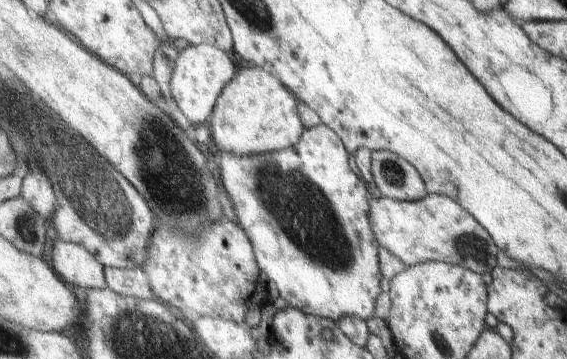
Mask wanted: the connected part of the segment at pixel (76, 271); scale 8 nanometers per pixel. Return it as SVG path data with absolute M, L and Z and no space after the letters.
M58 239L52 249L53 267L64 281L86 290L108 288L105 265L86 247Z

